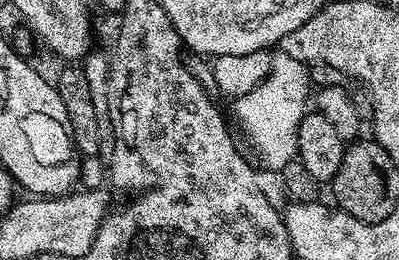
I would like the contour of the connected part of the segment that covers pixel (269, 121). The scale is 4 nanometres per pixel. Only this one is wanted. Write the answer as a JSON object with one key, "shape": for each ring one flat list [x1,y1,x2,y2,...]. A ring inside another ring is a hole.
{"shape":[[276,52,272,54,270,72,254,92,235,99,231,103,236,113,236,122,242,133,248,137,254,153,260,157,261,167,269,166,276,172,283,171,286,164,297,161,298,124,302,124,304,115,310,106,309,67,294,60,289,54]]}

